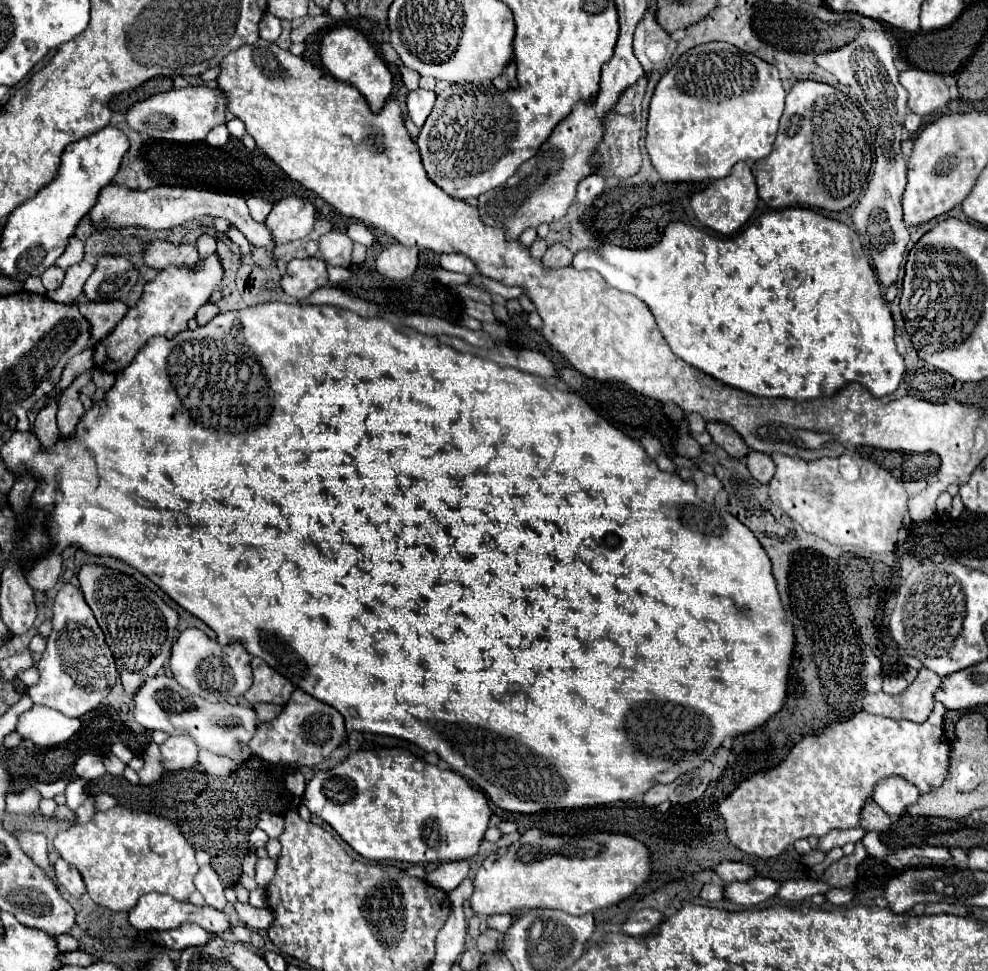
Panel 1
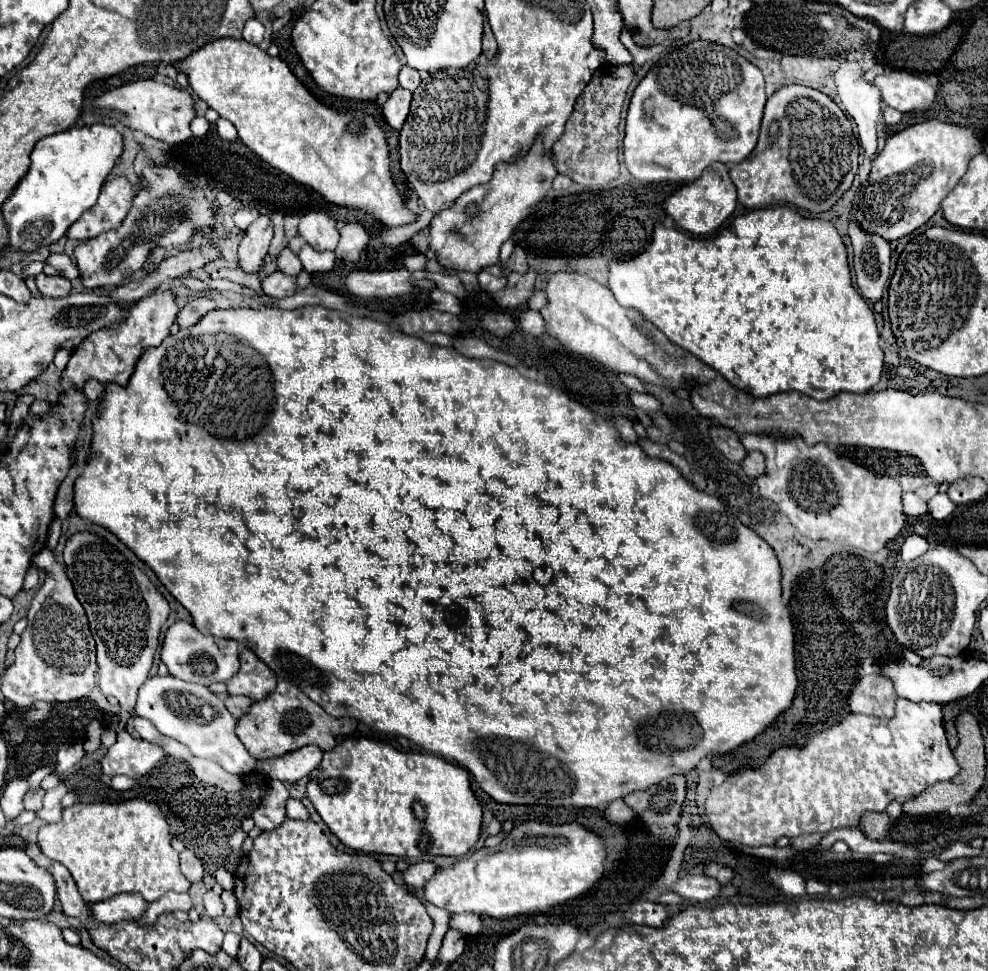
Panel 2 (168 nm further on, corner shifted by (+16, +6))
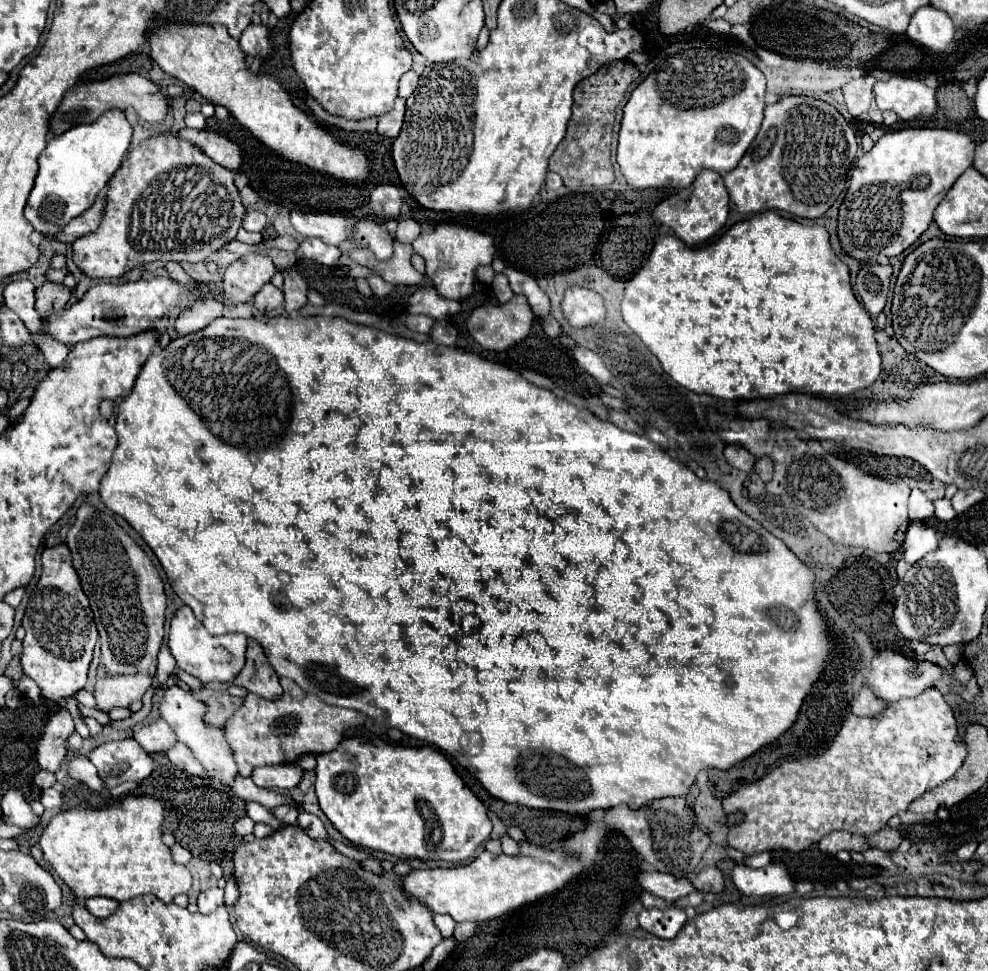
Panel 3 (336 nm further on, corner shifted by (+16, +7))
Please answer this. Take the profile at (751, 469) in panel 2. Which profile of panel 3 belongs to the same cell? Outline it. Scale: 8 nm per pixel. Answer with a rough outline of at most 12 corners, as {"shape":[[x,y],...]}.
{"shape":[[760,457],[754,473],[768,483],[772,479],[772,459]]}

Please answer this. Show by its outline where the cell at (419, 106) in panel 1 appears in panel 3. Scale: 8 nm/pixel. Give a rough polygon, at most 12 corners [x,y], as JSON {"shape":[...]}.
{"shape":[[404,99],[378,119],[378,133],[396,137],[404,123]]}

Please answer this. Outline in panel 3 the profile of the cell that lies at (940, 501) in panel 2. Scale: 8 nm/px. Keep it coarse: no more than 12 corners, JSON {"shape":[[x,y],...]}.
{"shape":[[950,499],[934,501],[934,515],[940,521],[950,521],[956,515]]}

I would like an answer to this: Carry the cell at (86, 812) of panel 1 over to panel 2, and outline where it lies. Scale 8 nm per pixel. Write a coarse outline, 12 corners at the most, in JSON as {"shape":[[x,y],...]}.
{"shape":[[64,784],[48,790],[44,806],[36,812],[44,822],[56,822],[62,814]]}

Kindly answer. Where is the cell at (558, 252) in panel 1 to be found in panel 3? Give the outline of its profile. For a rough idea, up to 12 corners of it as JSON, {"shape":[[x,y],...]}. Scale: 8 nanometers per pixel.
{"shape":[[524,295],[480,305],[466,327],[484,349],[506,351],[528,337]]}

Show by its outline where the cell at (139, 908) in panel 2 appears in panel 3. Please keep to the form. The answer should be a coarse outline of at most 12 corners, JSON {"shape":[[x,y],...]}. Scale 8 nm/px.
{"shape":[[92,897],[84,905],[94,917],[110,917],[120,903]]}

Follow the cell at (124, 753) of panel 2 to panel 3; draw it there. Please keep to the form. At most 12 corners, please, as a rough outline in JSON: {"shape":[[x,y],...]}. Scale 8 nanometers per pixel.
{"shape":[[132,737],[98,745],[90,761],[108,789],[140,783],[152,757]]}

